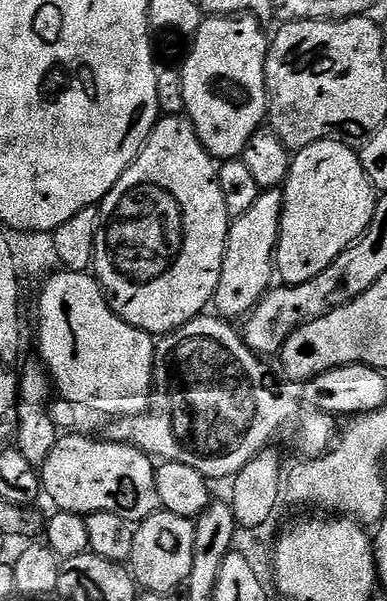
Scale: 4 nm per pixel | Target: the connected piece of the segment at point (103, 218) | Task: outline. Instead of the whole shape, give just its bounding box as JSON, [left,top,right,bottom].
[91,115,231,335]

